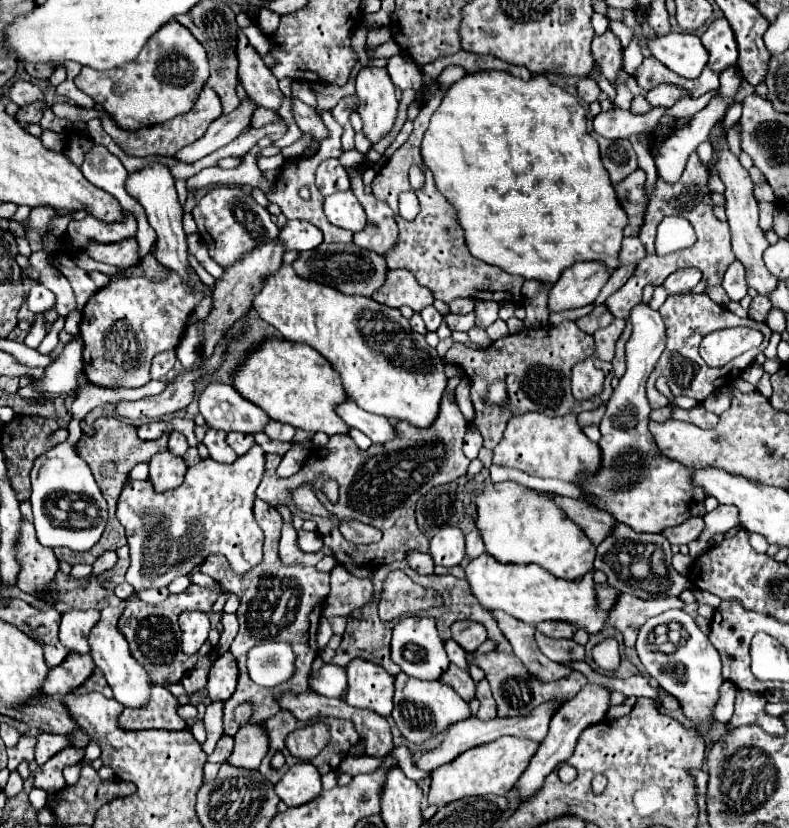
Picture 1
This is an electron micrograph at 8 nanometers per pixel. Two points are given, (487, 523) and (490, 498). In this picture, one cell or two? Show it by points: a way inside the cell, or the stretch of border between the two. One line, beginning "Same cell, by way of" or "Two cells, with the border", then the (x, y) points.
Same cell, by way of (486, 509)

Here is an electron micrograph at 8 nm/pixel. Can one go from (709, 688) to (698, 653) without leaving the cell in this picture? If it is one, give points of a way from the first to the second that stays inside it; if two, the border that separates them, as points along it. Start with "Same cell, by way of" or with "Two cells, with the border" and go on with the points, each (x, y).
Same cell, by way of (695, 672)

